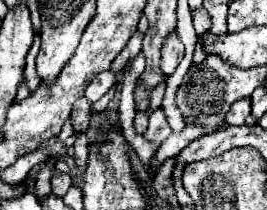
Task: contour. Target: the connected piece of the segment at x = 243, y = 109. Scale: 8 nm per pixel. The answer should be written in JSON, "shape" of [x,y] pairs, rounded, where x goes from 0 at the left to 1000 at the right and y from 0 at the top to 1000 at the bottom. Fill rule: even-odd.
{"shape":[[[903,467],[903,476],[888,476],[865,505],[865,524],[850,533],[843,571],[865,600],[903,600],[903,590],[918,590],[918,571],[925,571],[933,543],[940,543],[940,467]]]}

